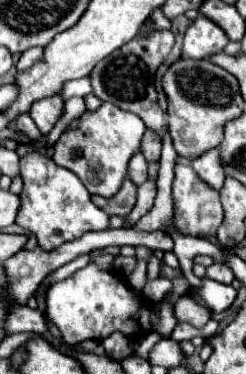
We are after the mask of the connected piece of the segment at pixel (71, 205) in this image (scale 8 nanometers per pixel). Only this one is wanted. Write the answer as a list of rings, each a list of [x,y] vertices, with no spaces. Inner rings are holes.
[[[31,152],[21,158],[21,176],[23,176],[23,192],[21,192],[21,210],[17,214],[17,224],[31,234],[35,234],[39,248],[55,250],[63,242],[75,240],[91,230],[105,230],[109,216],[99,210],[83,186],[79,178],[43,154]]]

